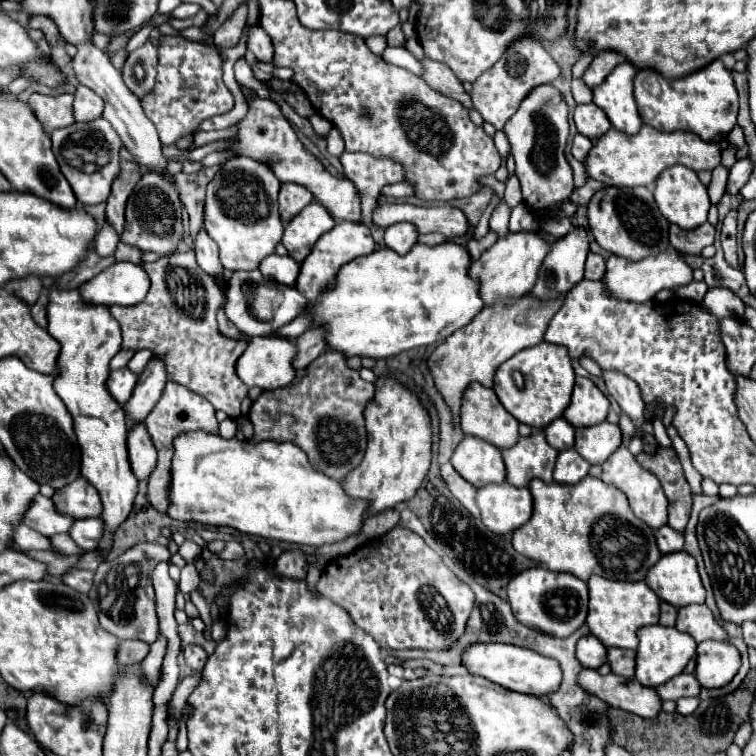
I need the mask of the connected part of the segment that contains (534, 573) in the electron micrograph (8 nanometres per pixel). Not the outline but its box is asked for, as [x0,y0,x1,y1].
[507,567,589,637]

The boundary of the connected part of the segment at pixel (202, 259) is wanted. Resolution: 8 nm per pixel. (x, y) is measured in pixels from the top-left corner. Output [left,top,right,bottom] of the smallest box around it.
[195,229,223,281]

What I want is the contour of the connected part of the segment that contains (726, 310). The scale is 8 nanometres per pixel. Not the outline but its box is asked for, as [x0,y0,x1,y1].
[701,286,745,319]

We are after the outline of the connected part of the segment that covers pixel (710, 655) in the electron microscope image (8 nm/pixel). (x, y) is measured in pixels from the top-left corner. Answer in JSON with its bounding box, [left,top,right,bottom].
[695,641,741,689]

